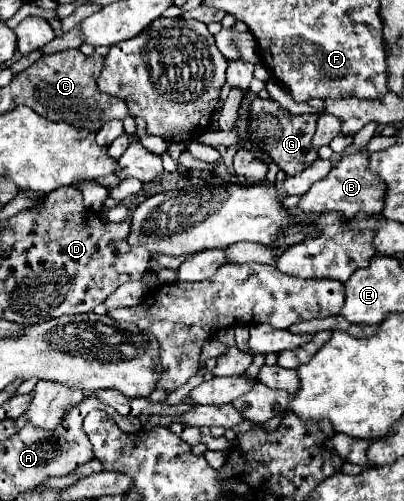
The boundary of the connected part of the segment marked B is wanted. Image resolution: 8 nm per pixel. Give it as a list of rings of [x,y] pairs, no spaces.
[[[360,151],[360,153],[344,155],[336,163],[336,167],[328,173],[326,179],[322,179],[320,183],[314,183],[300,197],[298,209],[304,213],[334,211],[334,213],[340,213],[344,219],[352,219],[360,211],[364,215],[378,215],[384,205],[382,197],[384,197],[384,183],[380,183],[380,179],[376,179],[376,175],[368,171],[368,151]]]

